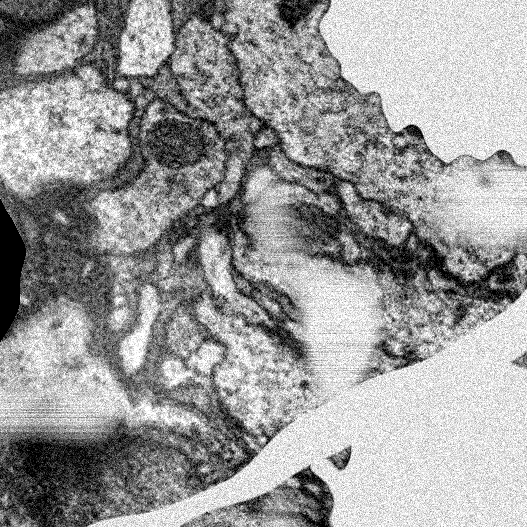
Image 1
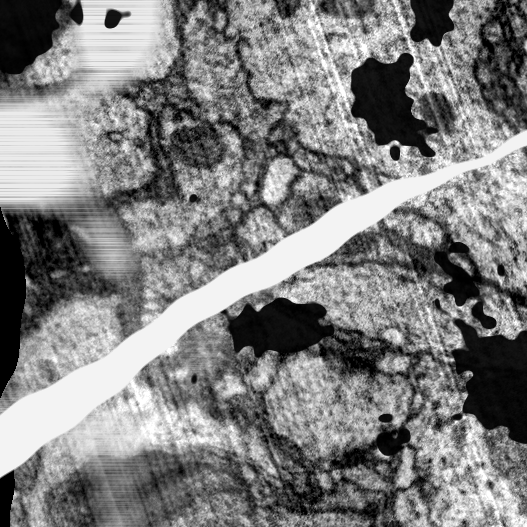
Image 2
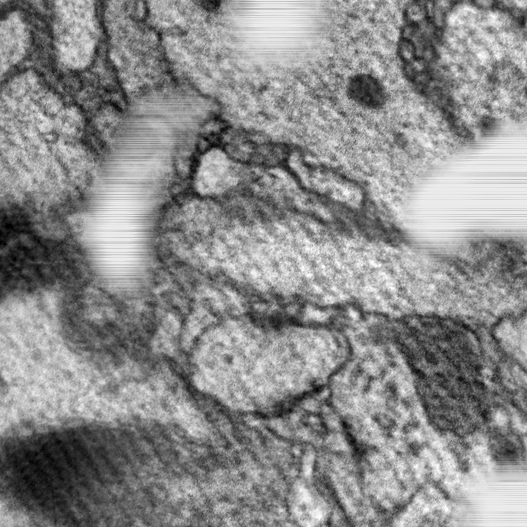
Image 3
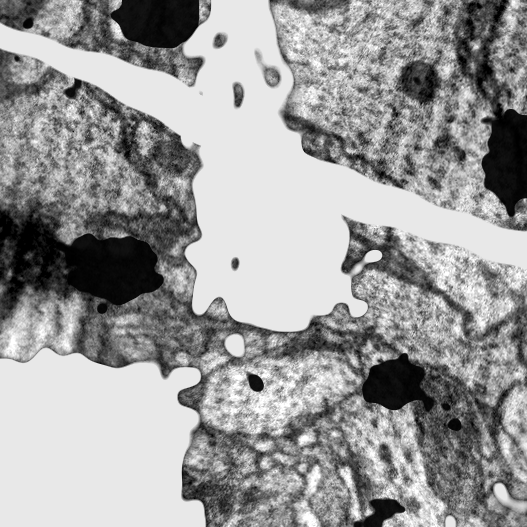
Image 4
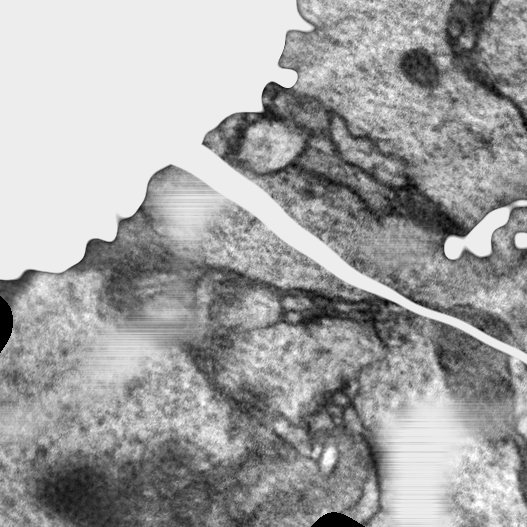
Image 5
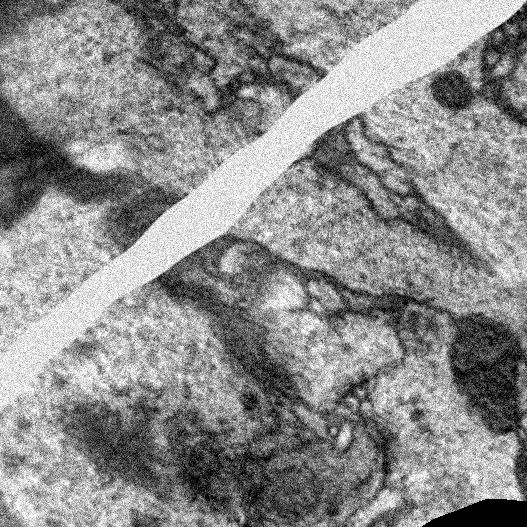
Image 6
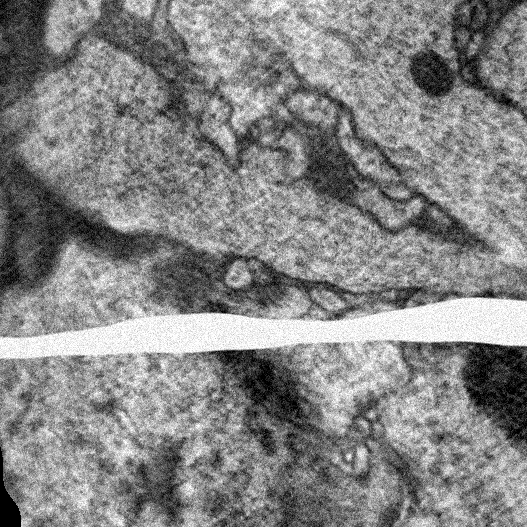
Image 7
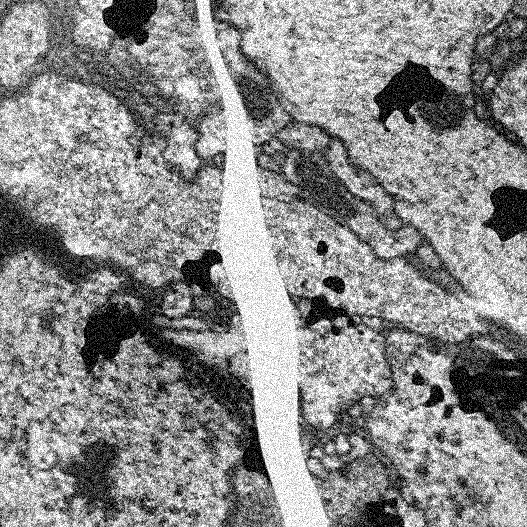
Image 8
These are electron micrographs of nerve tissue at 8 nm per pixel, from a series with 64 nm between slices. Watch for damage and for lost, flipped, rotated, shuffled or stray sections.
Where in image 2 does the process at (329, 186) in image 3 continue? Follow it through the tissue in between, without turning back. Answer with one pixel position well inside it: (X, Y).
(406, 225)

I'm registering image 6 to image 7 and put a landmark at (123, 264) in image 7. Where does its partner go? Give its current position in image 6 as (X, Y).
(96, 209)

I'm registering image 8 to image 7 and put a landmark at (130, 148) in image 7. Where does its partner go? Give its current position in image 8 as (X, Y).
(91, 171)

